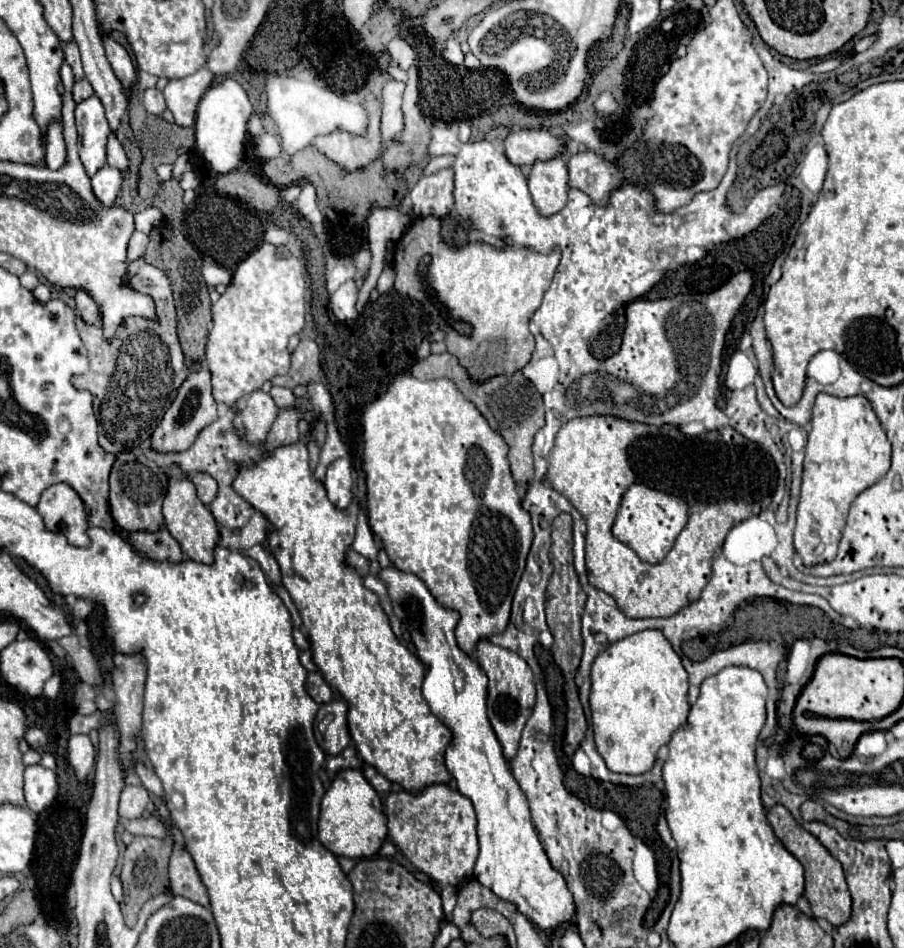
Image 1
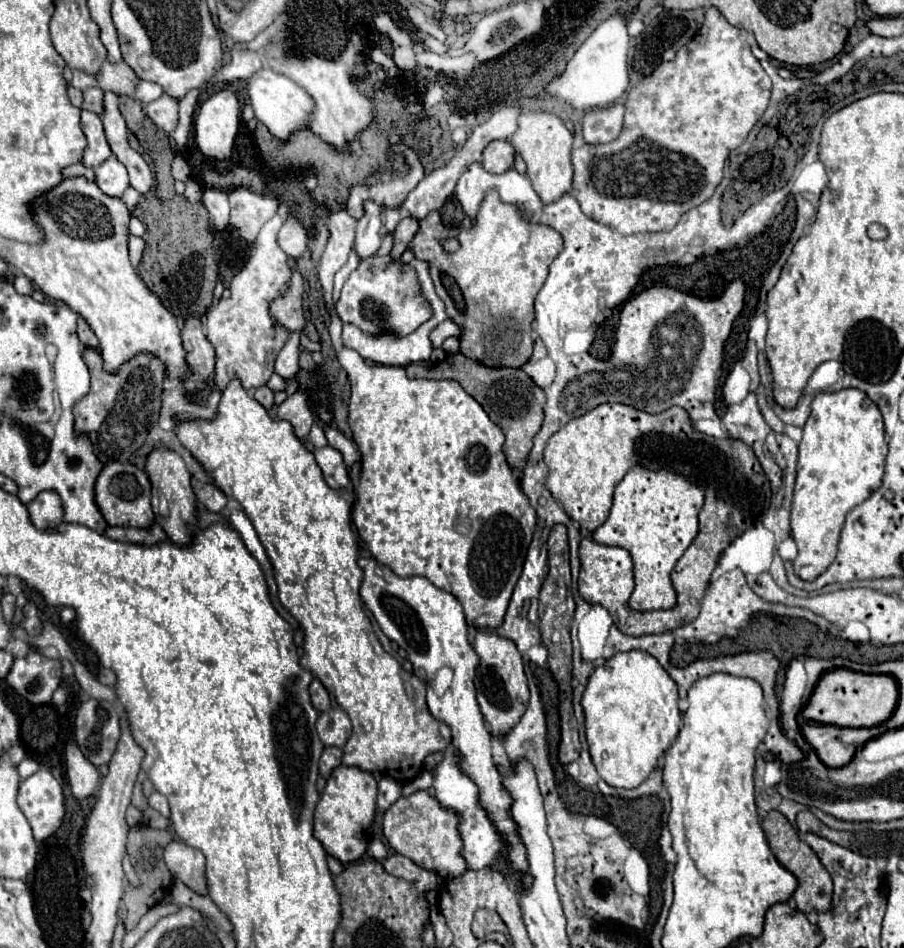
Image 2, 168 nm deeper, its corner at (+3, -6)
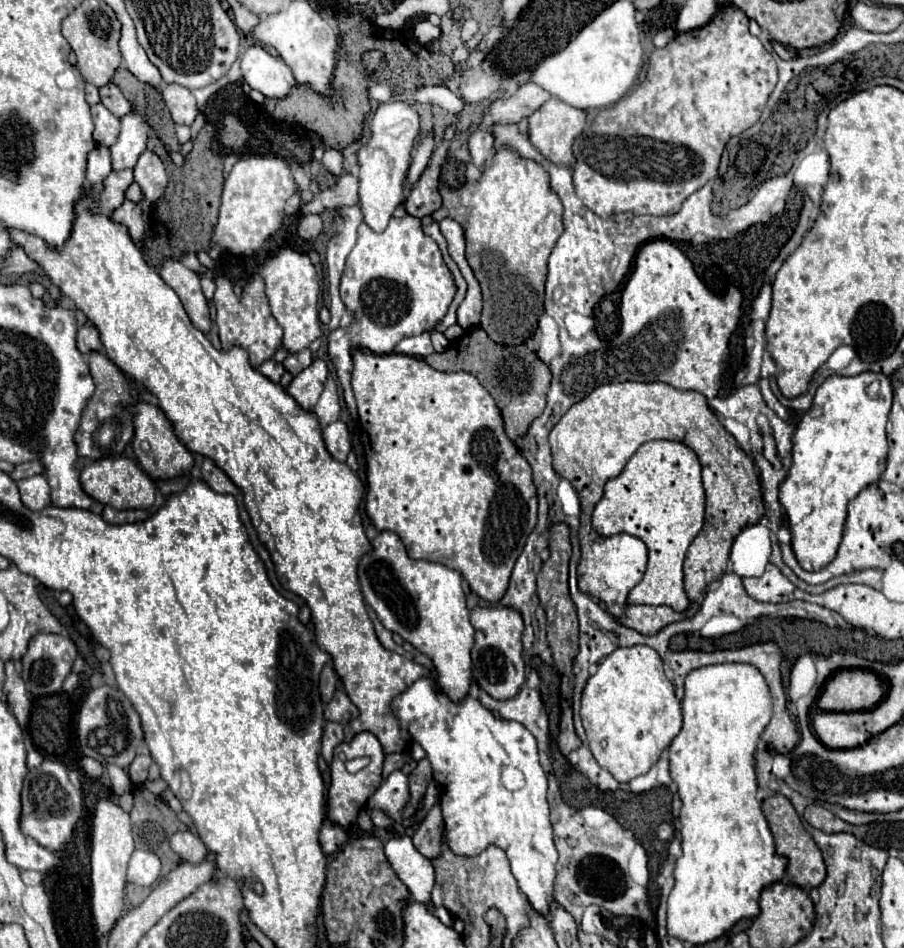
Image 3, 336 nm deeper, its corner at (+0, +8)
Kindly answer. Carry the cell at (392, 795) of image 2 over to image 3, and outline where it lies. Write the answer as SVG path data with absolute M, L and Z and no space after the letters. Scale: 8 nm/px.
M394 771L382 781L378 791L368 799L368 805L384 809L394 821L408 827L414 823L414 817L412 819L402 817L402 807L406 805L406 801L408 801L408 777L402 771Z

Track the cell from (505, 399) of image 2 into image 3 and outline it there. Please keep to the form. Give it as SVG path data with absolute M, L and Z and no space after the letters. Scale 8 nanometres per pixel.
M480 327L466 333L460 341L452 343L446 351L428 355L426 363L438 371L466 371L478 377L482 387L494 397L498 409L502 411L506 435L512 441L526 435L532 421L546 407L546 393L552 379L548 365L544 365L536 357L536 353L524 345L518 345L518 347L496 345Z

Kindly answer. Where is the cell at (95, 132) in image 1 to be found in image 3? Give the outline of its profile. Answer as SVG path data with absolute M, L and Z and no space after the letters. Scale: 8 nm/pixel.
M92 105L90 107L92 111L92 119L94 119L94 141L98 145L106 145L106 147L112 147L118 133L120 133L120 119L114 117L104 105Z

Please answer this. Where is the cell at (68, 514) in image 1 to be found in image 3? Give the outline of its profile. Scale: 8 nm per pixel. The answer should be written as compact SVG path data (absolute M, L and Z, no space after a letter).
M34 475L34 477L18 481L18 489L22 495L22 503L28 509L40 511L46 505L50 505L50 487L44 475Z

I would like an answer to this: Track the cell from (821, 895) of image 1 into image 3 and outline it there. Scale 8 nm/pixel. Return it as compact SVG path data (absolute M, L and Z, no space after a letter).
M772 795L768 799L762 801L762 811L768 819L768 825L770 825L770 831L774 835L774 845L776 845L776 851L784 857L788 857L788 869L786 869L786 875L790 879L792 885L804 889L804 891L810 891L810 889L816 889L824 883L826 879L826 865L824 865L824 859L822 859L822 853L818 849L818 845L814 843L812 835L804 829L802 825L802 819L798 817L798 813L794 811L792 803L784 797L784 795Z

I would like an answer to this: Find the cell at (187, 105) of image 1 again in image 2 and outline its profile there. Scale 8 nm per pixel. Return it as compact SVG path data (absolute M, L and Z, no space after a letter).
M137 79L135 83L135 95L141 103L151 103L155 99L159 99L163 95L161 87L157 83L151 83L151 81L145 81L145 79Z

